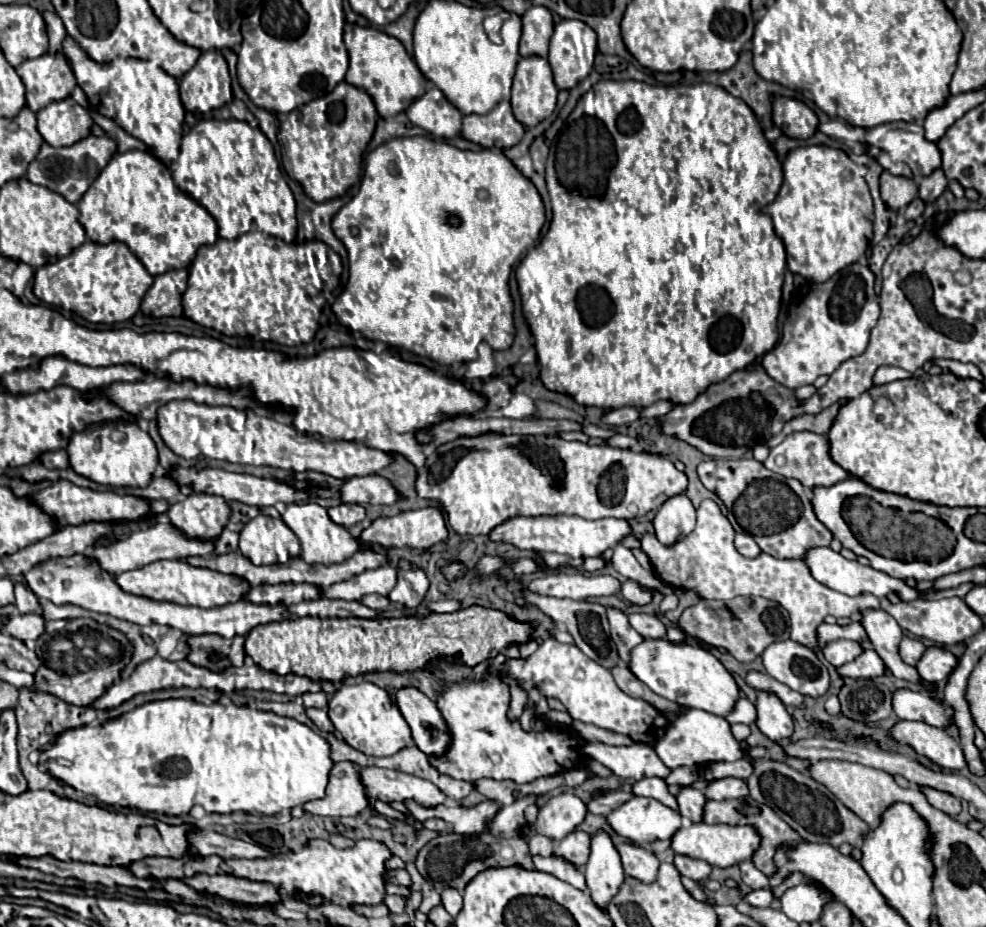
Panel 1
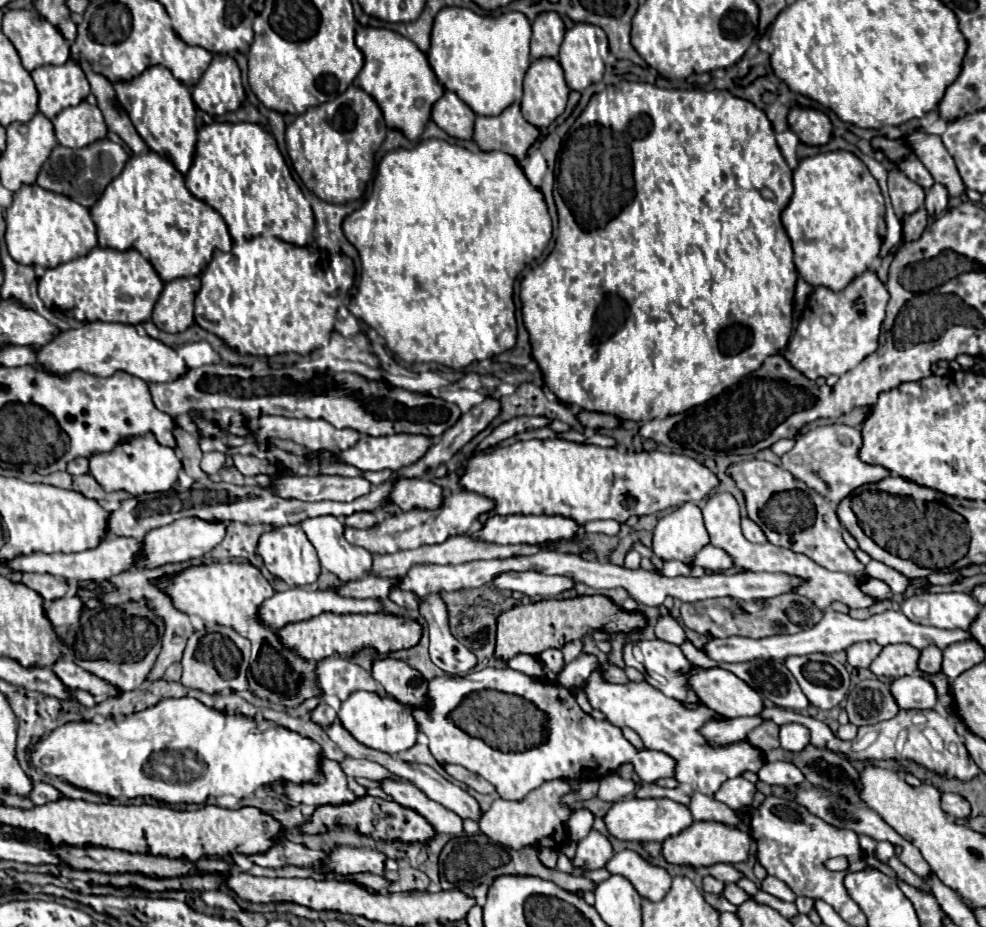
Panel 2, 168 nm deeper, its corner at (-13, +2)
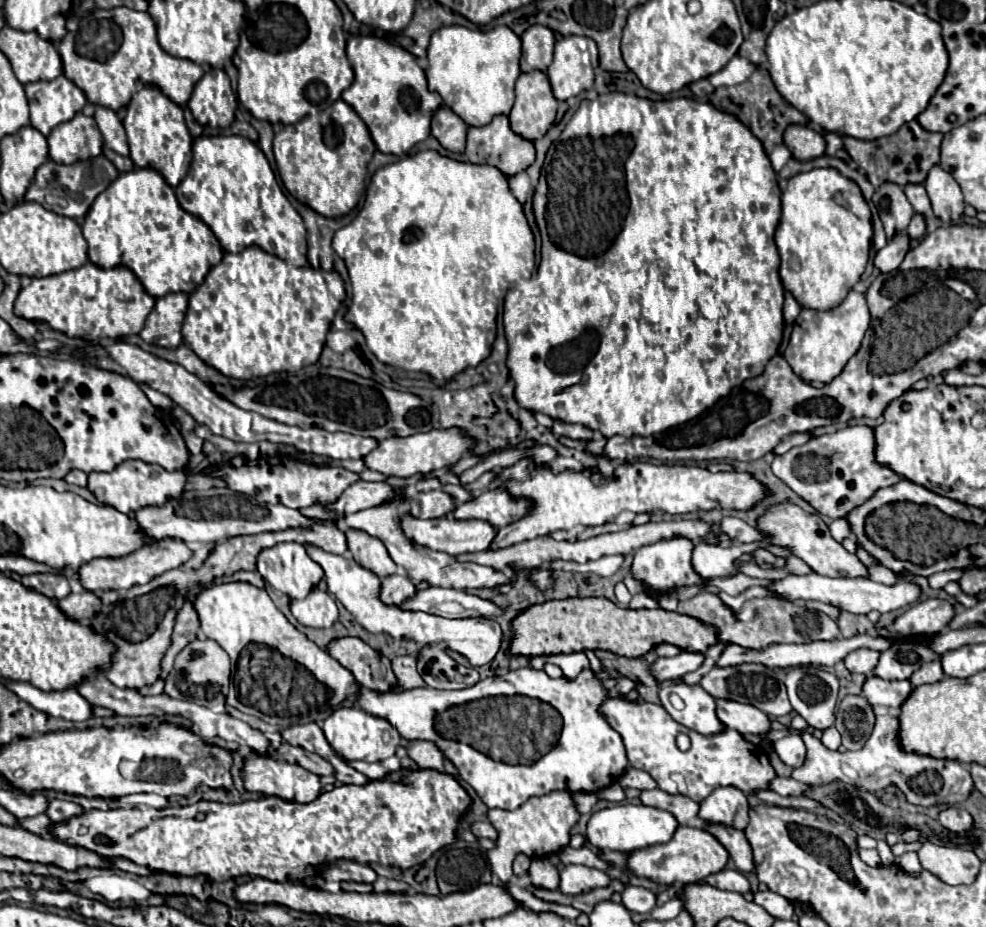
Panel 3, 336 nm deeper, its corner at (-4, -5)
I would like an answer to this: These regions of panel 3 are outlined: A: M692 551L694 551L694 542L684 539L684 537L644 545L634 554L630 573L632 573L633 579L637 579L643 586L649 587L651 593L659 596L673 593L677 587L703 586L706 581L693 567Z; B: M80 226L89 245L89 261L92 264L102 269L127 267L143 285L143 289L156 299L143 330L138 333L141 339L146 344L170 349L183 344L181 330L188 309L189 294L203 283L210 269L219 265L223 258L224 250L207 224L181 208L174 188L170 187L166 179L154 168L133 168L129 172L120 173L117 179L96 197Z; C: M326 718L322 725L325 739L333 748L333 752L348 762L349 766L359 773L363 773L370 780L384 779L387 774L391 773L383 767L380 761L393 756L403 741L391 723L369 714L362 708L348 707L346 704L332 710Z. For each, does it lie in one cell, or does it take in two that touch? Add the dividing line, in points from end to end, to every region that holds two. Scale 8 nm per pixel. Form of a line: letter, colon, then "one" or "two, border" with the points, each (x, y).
A: one
B: two, border (188, 294), (185, 292), (169, 292), (156, 299)
C: two, border (347, 761), (360, 759), (379, 762)

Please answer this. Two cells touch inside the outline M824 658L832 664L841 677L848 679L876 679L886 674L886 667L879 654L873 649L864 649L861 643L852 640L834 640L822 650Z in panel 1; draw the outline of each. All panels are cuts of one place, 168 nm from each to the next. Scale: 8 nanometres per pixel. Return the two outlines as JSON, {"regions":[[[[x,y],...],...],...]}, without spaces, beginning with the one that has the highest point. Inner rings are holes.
{"regions":[[[[834,640],[822,650],[824,658],[835,668],[840,668],[864,652],[861,643],[852,640]]],[[[864,649],[855,660],[836,670],[841,677],[848,679],[876,679],[887,671],[882,658],[873,649]]]]}

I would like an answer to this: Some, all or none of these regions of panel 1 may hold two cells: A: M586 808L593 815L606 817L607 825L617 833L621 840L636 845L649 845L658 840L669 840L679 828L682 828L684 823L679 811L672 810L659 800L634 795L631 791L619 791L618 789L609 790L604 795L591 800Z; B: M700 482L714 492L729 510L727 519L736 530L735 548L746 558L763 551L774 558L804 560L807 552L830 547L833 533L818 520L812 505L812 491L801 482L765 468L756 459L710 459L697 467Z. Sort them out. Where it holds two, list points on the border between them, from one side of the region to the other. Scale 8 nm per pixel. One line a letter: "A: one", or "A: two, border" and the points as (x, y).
A: two, border (634, 797), (613, 809), (606, 817)
B: two, border (736, 533), (748, 533), (762, 550)

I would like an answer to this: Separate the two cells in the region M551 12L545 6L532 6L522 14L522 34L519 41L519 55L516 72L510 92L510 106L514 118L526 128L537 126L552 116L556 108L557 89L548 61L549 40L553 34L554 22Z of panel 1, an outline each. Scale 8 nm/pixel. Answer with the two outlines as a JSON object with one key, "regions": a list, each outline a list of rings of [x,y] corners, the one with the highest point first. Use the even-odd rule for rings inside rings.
{"regions":[[[[545,6],[529,7],[522,14],[522,34],[518,47],[520,57],[548,57],[549,40],[554,32],[551,15]]],[[[520,57],[510,92],[510,106],[512,107],[514,118],[526,128],[537,126],[537,124],[552,116],[556,108],[559,91],[553,79],[548,57]]]]}

